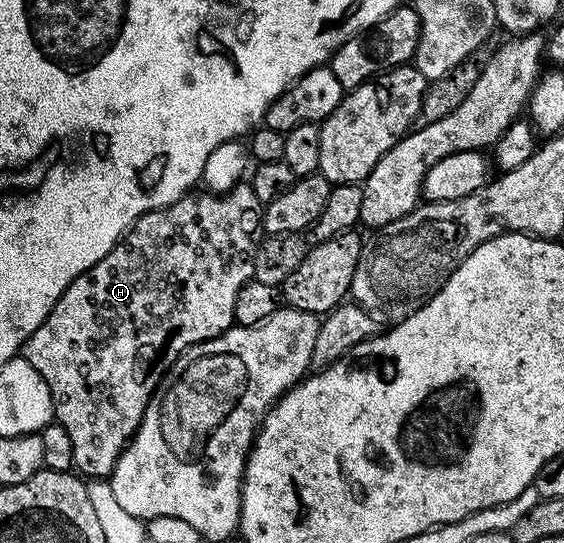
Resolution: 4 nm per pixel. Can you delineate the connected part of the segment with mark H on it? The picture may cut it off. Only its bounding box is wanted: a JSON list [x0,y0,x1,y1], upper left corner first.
[22,181,264,481]

